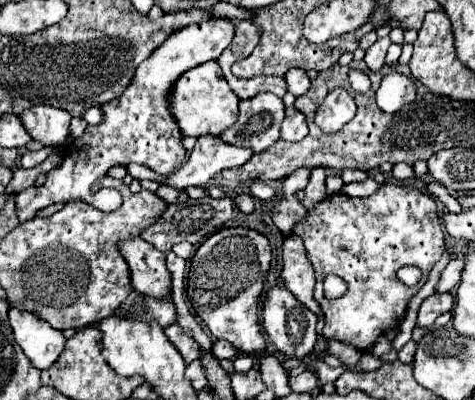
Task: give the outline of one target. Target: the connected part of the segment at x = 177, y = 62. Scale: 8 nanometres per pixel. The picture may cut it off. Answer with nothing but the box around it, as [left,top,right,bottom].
[16,19,234,223]

